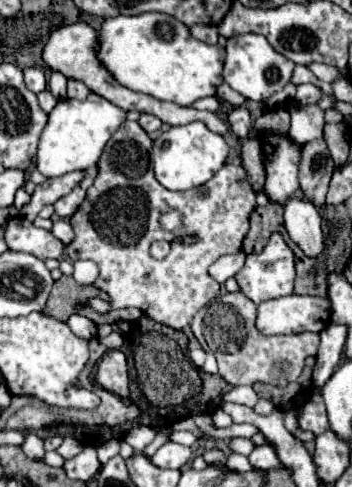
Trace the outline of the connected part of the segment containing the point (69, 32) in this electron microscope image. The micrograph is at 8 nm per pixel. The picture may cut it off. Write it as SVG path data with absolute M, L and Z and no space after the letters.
M76 22L76 24L70 24L70 26L62 26L58 30L54 30L50 34L50 40L46 42L44 46L44 52L42 52L42 58L44 62L52 68L52 70L58 70L62 72L66 78L74 78L74 80L80 80L84 82L92 92L100 94L102 98L110 100L112 104L120 106L122 110L138 110L138 112L148 112L148 114L154 114L158 116L162 122L170 124L170 126L180 126L180 124L190 124L190 122L202 122L206 124L210 130L218 132L218 134L226 134L228 132L228 124L214 112L208 112L208 110L194 110L194 108L186 108L186 106L178 106L174 102L164 102L164 100L156 100L148 94L138 94L138 92L132 92L128 90L126 86L118 84L116 78L106 70L106 66L98 60L98 32L86 24L86 22Z

